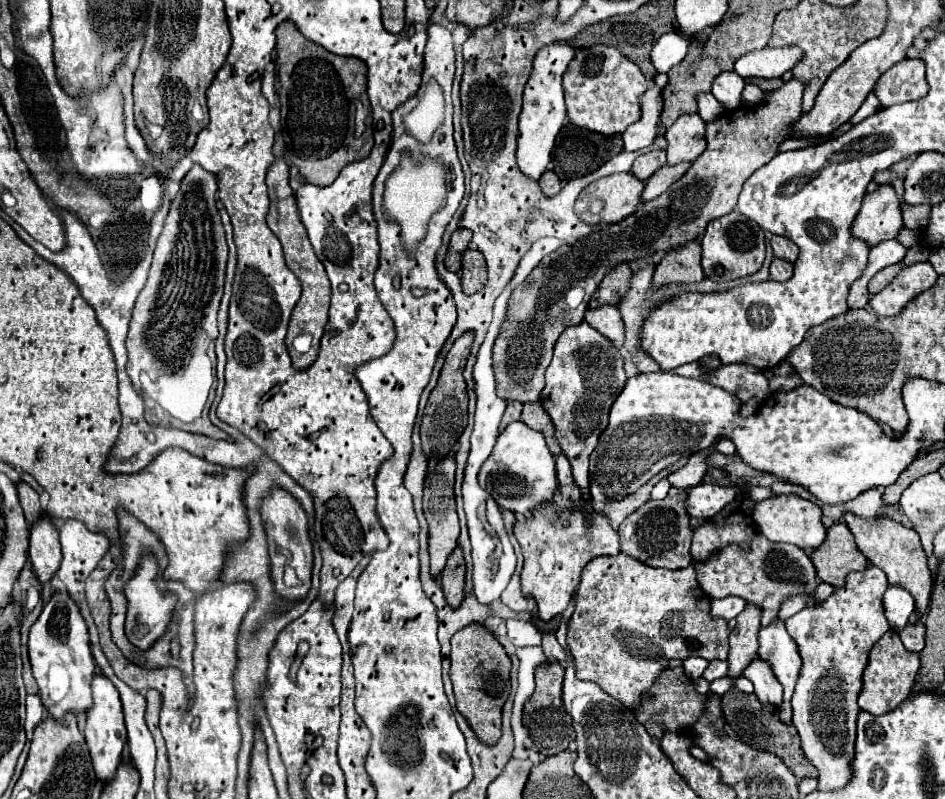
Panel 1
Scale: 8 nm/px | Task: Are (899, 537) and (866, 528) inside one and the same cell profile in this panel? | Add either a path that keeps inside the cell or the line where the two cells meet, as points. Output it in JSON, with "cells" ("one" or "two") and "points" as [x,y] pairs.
{"cells":"one","points":[[882,530]]}

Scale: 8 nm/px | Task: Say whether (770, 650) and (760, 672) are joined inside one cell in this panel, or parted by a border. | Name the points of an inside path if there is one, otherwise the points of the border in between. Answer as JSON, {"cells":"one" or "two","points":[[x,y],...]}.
{"cells":"two","points":[[757,658],[762,658],[762,661],[766,661],[769,664],[776,679],[782,684],[783,702]]}

